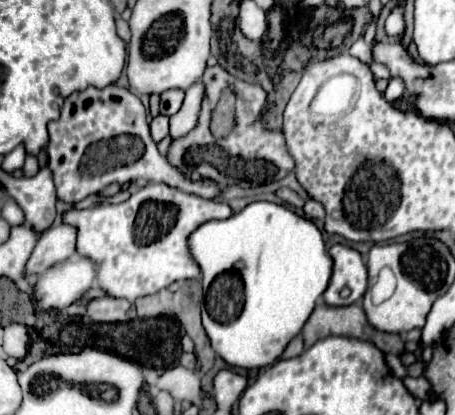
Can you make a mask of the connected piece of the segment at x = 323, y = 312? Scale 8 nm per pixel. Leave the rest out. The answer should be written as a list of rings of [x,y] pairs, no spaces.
[[[317,304],[313,314],[309,316],[307,324],[303,326],[301,336],[305,340],[305,348],[311,348],[311,344],[315,344],[317,340],[327,338],[327,336],[347,336],[347,338],[357,338],[357,340],[373,342],[383,352],[389,352],[389,354],[405,352],[405,346],[403,346],[403,340],[399,338],[399,334],[385,334],[385,332],[379,332],[373,326],[369,326],[363,308],[357,306],[357,304],[349,304],[349,306],[341,306],[341,308],[333,308],[333,306],[327,306],[327,304]]]

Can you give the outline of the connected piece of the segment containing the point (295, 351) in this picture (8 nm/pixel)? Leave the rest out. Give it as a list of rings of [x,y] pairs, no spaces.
[[[295,336],[295,340],[291,340],[291,344],[287,344],[287,348],[283,350],[283,360],[287,360],[287,358],[295,358],[295,356],[299,356],[303,352],[303,340],[299,338],[299,336]]]

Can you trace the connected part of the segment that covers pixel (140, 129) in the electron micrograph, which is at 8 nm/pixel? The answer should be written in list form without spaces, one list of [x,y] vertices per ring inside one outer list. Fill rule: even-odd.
[[[117,84],[73,92],[63,102],[59,120],[49,122],[47,130],[47,168],[55,180],[57,200],[65,204],[75,204],[97,194],[113,182],[123,186],[135,180],[163,182],[201,198],[215,198],[219,194],[219,184],[213,180],[189,180],[159,154],[149,134],[145,106],[135,94]]]

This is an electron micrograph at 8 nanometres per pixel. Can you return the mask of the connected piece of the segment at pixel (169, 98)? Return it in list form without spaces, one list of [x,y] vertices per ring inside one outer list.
[[[167,90],[161,94],[161,114],[173,116],[183,104],[183,90]]]

